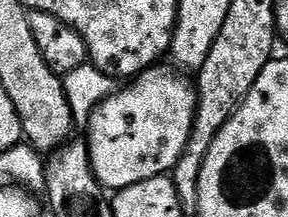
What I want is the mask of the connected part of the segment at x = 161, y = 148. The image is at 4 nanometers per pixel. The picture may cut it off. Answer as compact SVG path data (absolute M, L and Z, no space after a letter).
M147 73L128 90L110 94L89 115L90 163L98 183L107 191L119 192L130 185L169 175L189 144L198 108L195 83L178 74L154 73Z

